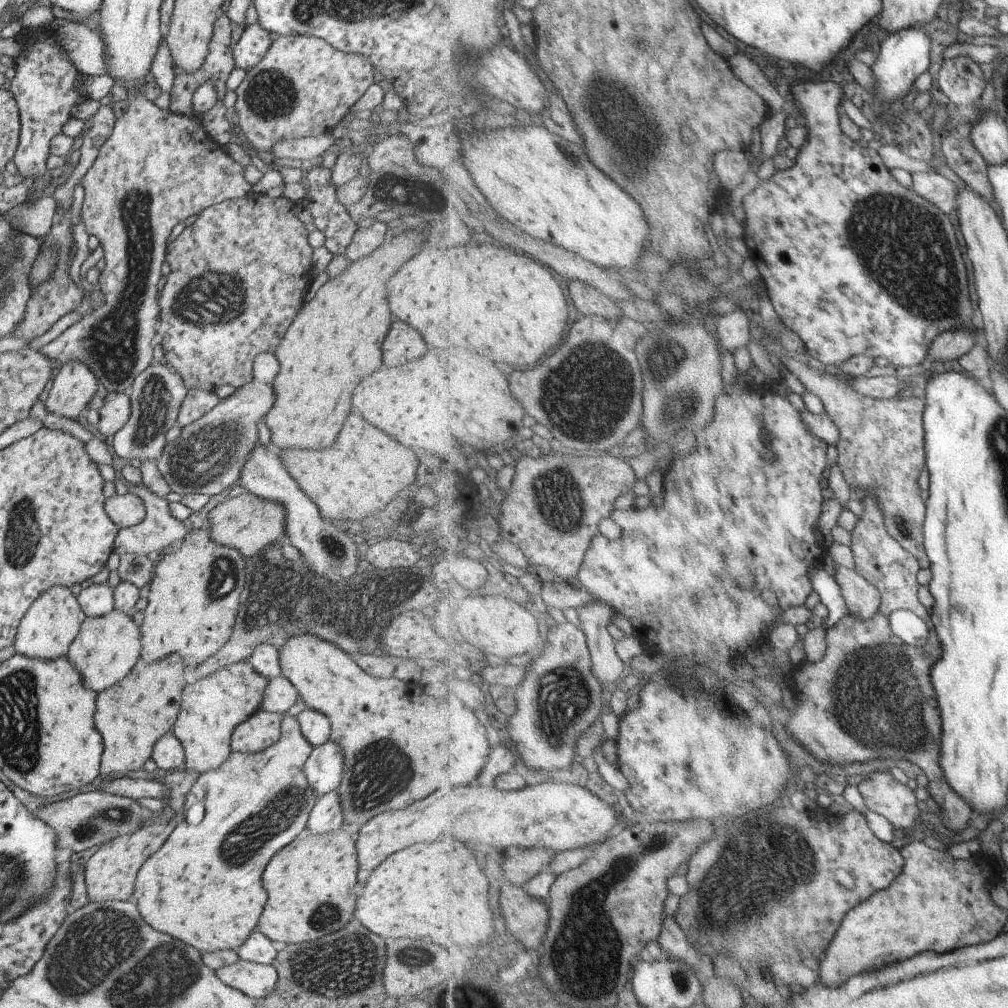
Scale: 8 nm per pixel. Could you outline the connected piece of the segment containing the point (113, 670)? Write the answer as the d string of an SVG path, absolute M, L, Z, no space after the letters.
M114 608L100 617L84 617L77 636L68 646L66 657L79 671L84 685L97 694L119 682L131 670L139 650L140 632L131 615Z

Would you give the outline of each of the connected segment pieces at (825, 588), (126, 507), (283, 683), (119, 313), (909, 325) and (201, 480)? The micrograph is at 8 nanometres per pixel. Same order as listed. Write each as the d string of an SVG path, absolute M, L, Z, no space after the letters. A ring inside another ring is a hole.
M820 564L811 568L810 579L822 604L828 609L828 616L821 622L822 625L827 628L835 626L845 615L849 614L839 583Z
M127 492L107 497L103 503L103 512L118 529L122 529L139 524L143 520L145 509L138 496Z
M283 675L273 677L265 685L260 708L262 711L285 713L299 701L298 692L293 683Z
M210 83L202 84L194 91L187 114L158 108L143 97L142 88L129 100L125 112L114 119L111 134L100 146L93 163L80 178L84 194L80 212L84 230L88 235L96 236L103 251L105 265L97 282L103 295L102 303L38 350L48 359L58 361L59 367L69 362L84 364L106 393L122 393L123 390L127 393L130 382L153 358L151 352L157 340L157 280L161 276L159 267L164 260L165 240L171 230L208 206L242 199L253 193L243 177L244 166L233 161L223 146L205 132L197 117L215 104L216 92Z
M832 81L801 82L793 86L793 94L801 94L799 112L807 120L807 144L799 150L791 168L778 171L775 178L761 183L745 197L744 202L747 212L744 238L751 247L751 254L762 272L768 295L781 322L799 334L805 341L806 351L811 352L813 362L820 366L841 366L851 357L861 354L873 358L881 356L895 366L907 367L913 366L913 360L928 359L927 353L925 358L917 358L917 354L919 348L927 348L926 352L929 352L933 344L933 336L929 338L929 334L933 334L933 324L937 334L946 330L955 332L960 328L975 328L975 308L967 266L951 218L914 189L903 186L883 162L878 150L859 146L841 130L841 84ZM899 350L911 352L911 362L907 362L907 356L899 356Z
M252 378L237 387L230 396L219 399L211 410L197 420L181 427L179 435L164 444L156 463L170 492L211 496L227 486L239 484L243 463L258 442L257 426L261 426L261 418L269 412L275 397L272 384Z

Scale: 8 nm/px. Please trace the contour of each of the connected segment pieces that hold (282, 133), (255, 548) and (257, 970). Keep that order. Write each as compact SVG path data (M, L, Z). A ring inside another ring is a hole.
M297 34L285 36L279 35L278 38L275 38L275 40L270 42L269 48L265 51L261 60L246 71L245 78L243 78L239 83L239 86L234 90L236 99L233 107L237 113L237 124L243 134L243 141L251 142L255 150L266 150L266 155L264 155L264 157L268 158L272 144L279 139L302 139L303 137L314 137L330 132L330 130L335 128L335 126L341 122L343 117L349 114L349 108L363 96L363 92L365 92L373 82L378 82L378 77L367 57L358 54L343 54L343 52L335 50L330 44L327 44L323 39L318 39L317 37L308 37L307 35Z
M251 493L229 497L224 503L217 503L208 512L205 523L213 542L237 549L245 558L254 557L261 551L287 543L284 534L286 512L277 501L265 500Z
M235 957L231 959L231 964L219 967L217 976L227 986L254 1000L271 993L277 982L276 970L272 964L254 963Z

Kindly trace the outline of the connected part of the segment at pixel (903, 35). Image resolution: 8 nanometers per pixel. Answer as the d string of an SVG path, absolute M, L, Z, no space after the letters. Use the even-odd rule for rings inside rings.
M920 27L903 29L889 36L881 43L878 61L873 64L872 69L876 78L875 96L873 108L878 113L882 105L905 98L913 89L915 80L925 74L931 66L931 39Z

